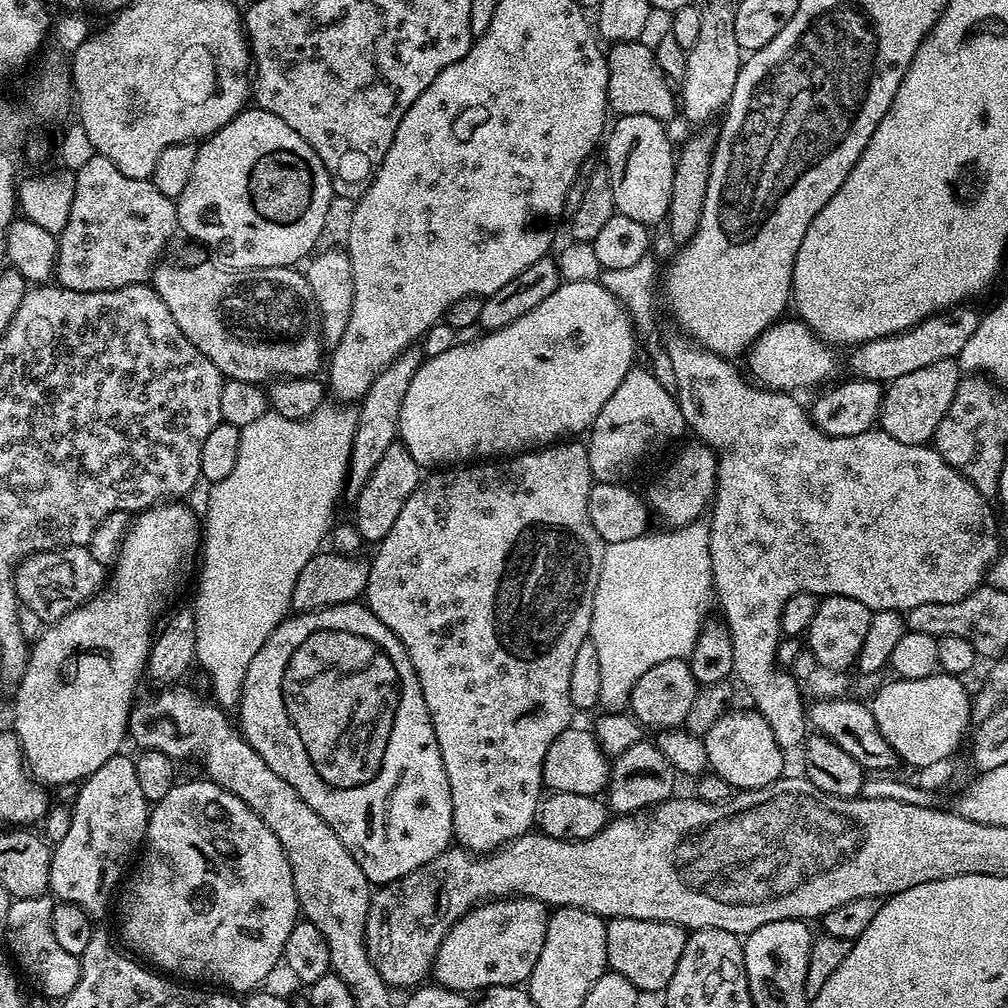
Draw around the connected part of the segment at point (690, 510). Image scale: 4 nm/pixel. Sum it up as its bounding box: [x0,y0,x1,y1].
[646,442,716,529]

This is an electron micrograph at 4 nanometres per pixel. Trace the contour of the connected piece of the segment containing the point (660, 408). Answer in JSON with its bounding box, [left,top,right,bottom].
[586,366,686,484]

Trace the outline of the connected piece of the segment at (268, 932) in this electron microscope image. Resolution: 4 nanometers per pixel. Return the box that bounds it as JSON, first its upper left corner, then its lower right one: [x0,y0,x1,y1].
[119,778,301,994]

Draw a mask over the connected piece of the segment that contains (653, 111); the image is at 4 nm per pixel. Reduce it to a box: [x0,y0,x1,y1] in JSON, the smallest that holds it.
[607,43,678,121]

